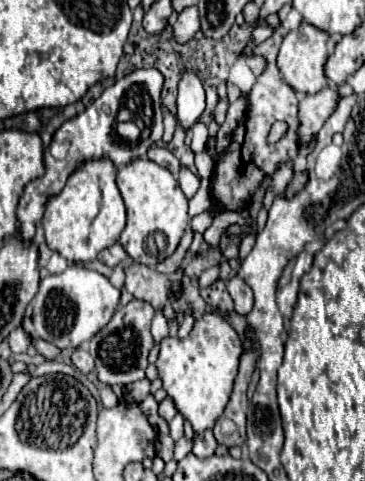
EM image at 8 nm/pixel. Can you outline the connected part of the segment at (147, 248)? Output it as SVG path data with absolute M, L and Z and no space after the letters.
M136 158L120 168L116 182L128 214L126 228L120 234L120 244L136 262L154 268L176 250L184 234L188 226L188 200L180 190L178 180L164 166L148 158Z

